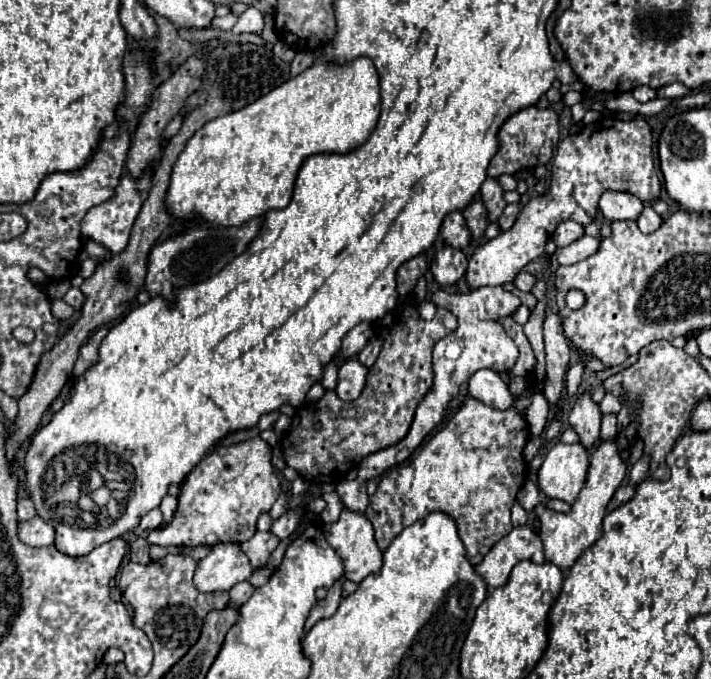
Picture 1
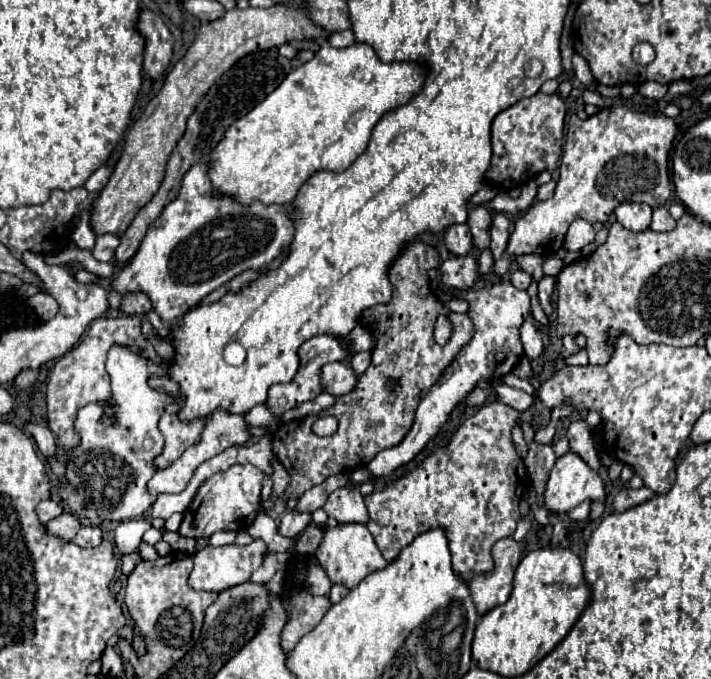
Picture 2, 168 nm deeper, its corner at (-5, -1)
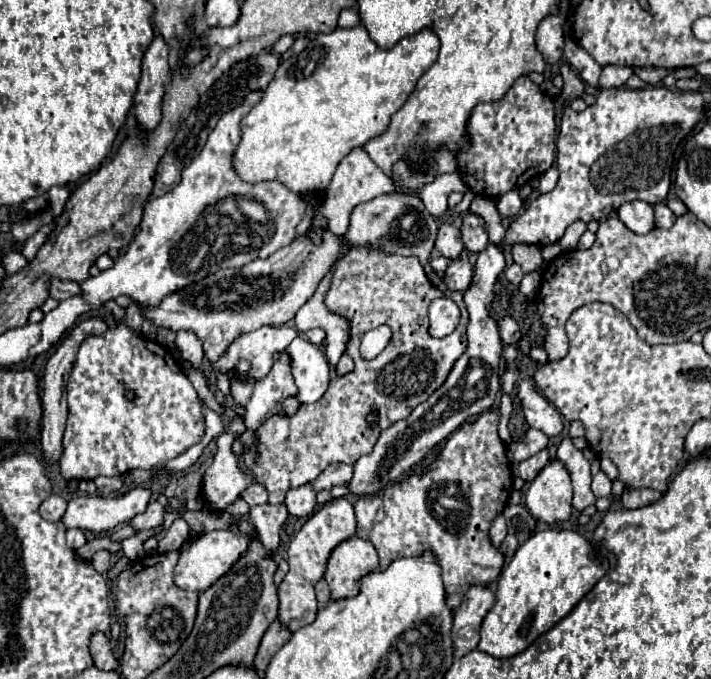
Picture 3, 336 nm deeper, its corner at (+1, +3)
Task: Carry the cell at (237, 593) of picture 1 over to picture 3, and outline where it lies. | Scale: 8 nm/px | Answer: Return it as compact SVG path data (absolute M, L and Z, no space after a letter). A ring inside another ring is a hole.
M257 505L251 507L249 517L259 533L259 541L263 543L263 549L267 557L273 555L273 551L279 547L279 529L287 519L287 509L285 505Z

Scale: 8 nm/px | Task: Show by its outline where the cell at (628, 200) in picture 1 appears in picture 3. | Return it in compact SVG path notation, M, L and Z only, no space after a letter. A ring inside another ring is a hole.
M631 201L631 203L623 203L617 209L617 217L633 231L633 233L649 233L655 223L653 223L653 207L645 201Z

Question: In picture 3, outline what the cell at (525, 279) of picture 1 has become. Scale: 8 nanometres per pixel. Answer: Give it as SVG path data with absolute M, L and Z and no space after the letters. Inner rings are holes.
M513 263L513 265L509 265L507 269L505 269L505 279L511 283L511 285L519 285L521 283L521 279L523 279L523 271L521 271L521 267L517 265L517 263Z

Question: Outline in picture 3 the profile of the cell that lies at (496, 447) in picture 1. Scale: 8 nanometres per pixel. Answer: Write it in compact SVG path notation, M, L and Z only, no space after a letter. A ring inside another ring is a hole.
M499 411L481 413L475 421L463 423L459 429L455 429L449 435L445 447L441 449L437 461L433 463L429 471L425 471L423 475L411 475L399 483L393 483L381 495L357 497L357 503L355 503L357 535L375 545L381 559L379 567L385 569L393 559L417 557L425 549L431 549L437 555L439 565L443 569L441 575L443 575L445 591L449 597L449 605L453 605L453 609L459 607L461 599L465 597L471 585L493 583L499 577L505 563L503 553L489 543L491 523L499 513L505 511L509 495L513 491L513 469L507 457L507 447L497 435L497 427L499 427ZM379 507L385 509L385 519L375 525L373 519Z

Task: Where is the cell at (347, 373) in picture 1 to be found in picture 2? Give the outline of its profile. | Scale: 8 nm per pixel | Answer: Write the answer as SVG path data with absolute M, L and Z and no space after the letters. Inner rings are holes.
M333 361L323 365L321 369L321 385L323 391L333 393L333 395L345 395L349 393L357 383L357 375L353 373L353 369L341 361Z

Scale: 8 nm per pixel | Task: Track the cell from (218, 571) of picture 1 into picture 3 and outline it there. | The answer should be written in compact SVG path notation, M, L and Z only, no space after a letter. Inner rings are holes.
M213 531L213 533L193 537L189 541L189 549L181 551L179 563L175 567L175 585L191 591L209 589L219 577L223 577L241 559L241 555L249 549L251 541L253 541L251 537L237 531Z

